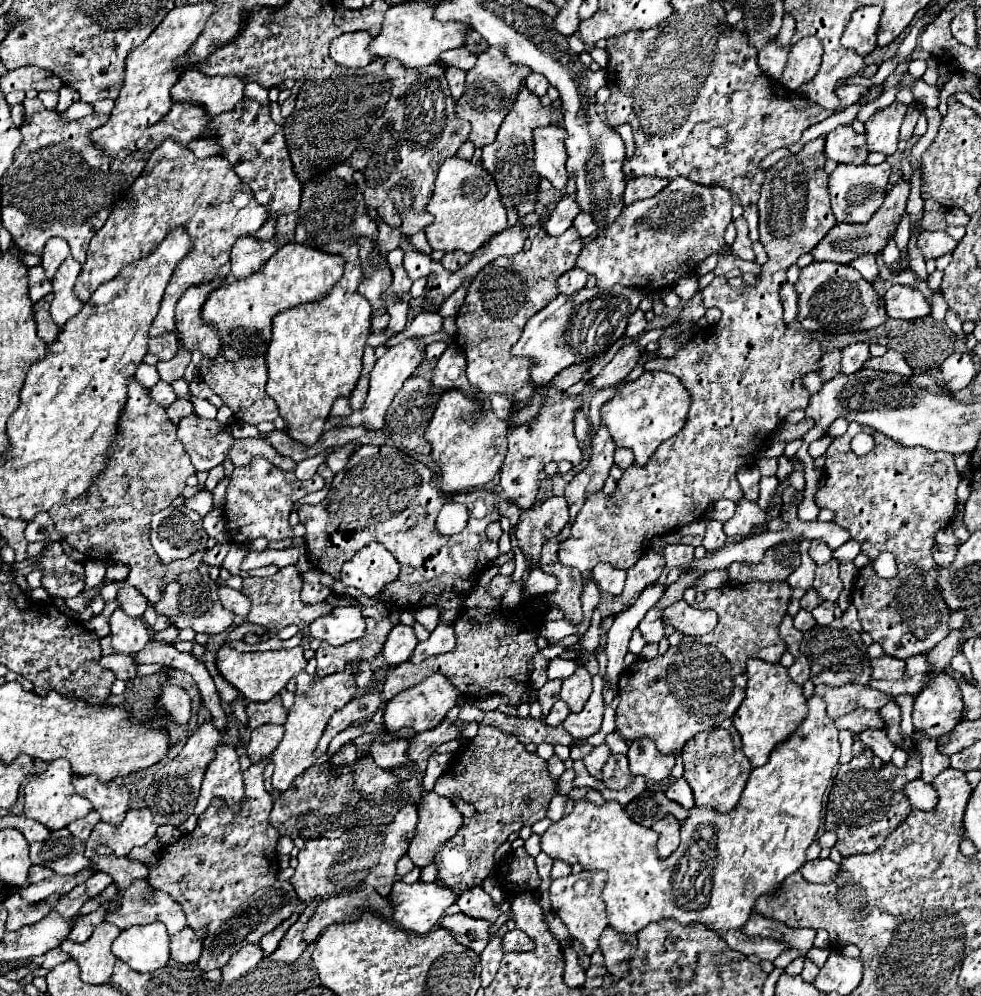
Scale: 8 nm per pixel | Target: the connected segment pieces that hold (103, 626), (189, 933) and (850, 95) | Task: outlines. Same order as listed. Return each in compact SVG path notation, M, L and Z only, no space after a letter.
M118 601L106 603L104 609L102 609L102 613L90 619L88 629L90 629L92 633L96 633L98 637L106 637L106 635L110 635L110 615L112 615L116 609L118 609Z
M190 927L182 929L180 933L170 937L170 951L172 951L172 959L178 963L192 963L198 961L200 957L200 949L202 949L202 939L204 939L206 931L192 931Z
M840 85L836 89L836 95L840 99L840 107L850 107L854 105L860 97L862 97L862 91L866 91L866 87L856 87L856 85Z

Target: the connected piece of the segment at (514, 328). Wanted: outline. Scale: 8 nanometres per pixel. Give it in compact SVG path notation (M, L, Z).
M570 227L564 235L552 237L544 229L532 239L528 251L512 257L500 257L488 263L472 281L464 305L458 311L456 343L468 359L468 381L482 393L502 393L514 399L514 393L530 379L530 363L510 355L512 345L520 339L526 321L558 295L558 277L576 265L576 257L584 247L578 231Z

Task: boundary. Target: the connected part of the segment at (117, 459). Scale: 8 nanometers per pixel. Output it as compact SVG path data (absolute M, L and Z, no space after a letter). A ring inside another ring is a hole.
M134 377L128 379L128 401L120 413L118 435L110 445L108 467L94 479L84 495L74 501L58 503L48 513L70 543L80 553L102 563L124 563L130 567L130 585L140 589L154 605L162 587L182 573L196 569L202 563L202 553L194 553L184 561L170 565L160 563L150 545L152 515L166 509L186 487L186 479L196 473L190 457L178 439L178 425L170 421L166 409L150 397L150 389L142 387Z

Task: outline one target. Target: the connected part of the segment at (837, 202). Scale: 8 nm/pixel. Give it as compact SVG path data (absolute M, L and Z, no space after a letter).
M890 163L880 165L838 165L828 181L828 191L832 199L832 211L840 223L866 223L878 211L886 197L886 185L890 177Z

